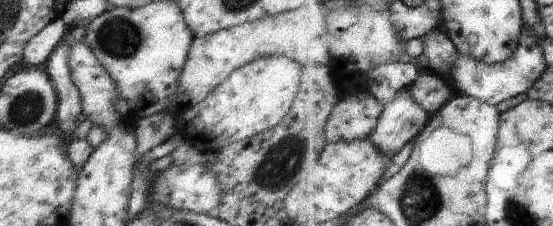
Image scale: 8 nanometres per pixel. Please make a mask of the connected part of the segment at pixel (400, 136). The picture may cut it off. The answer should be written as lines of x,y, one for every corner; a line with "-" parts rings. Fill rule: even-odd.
412,87
395,101
385,104
378,129
371,137
371,140
391,157
401,153
409,145
409,141
416,141
432,116
415,101
411,91

